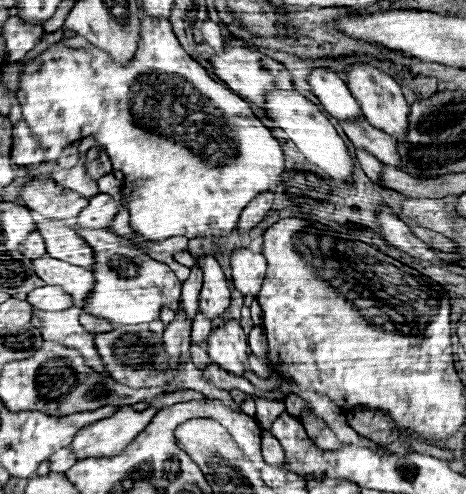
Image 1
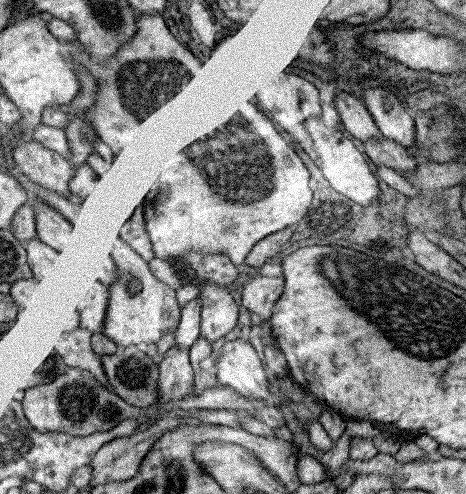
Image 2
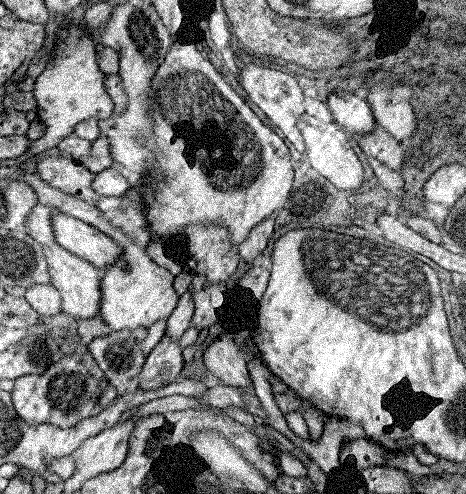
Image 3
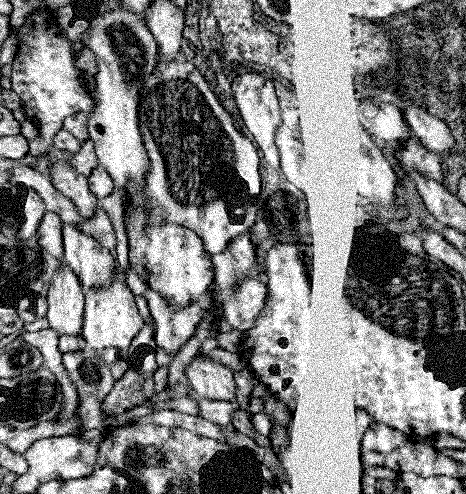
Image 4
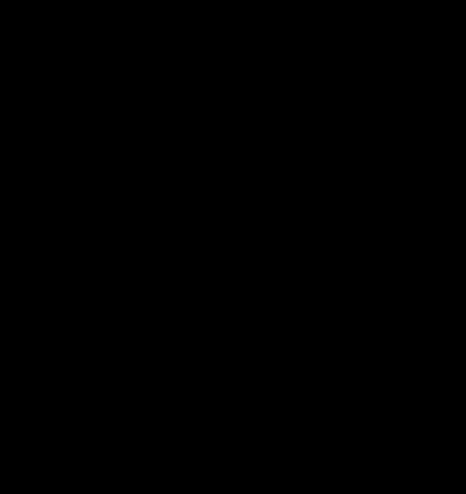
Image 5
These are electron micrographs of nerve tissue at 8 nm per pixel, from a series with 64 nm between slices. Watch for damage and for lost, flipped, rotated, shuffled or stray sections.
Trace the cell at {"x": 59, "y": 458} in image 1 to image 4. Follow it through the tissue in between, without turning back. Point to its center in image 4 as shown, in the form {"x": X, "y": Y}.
{"x": 12, "y": 462}

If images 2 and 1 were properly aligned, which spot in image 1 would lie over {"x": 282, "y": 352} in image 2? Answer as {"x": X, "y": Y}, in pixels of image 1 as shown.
{"x": 264, "y": 338}

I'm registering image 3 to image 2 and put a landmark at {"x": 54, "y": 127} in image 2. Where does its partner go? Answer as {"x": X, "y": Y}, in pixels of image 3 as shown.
{"x": 83, "y": 140}

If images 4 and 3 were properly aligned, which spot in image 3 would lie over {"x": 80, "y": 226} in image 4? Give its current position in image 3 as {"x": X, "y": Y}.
{"x": 85, "y": 220}

